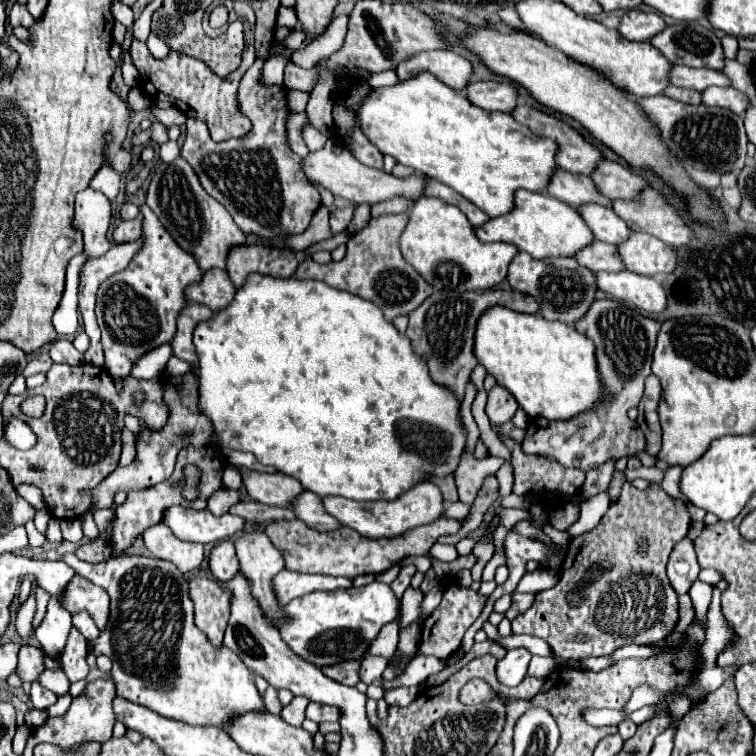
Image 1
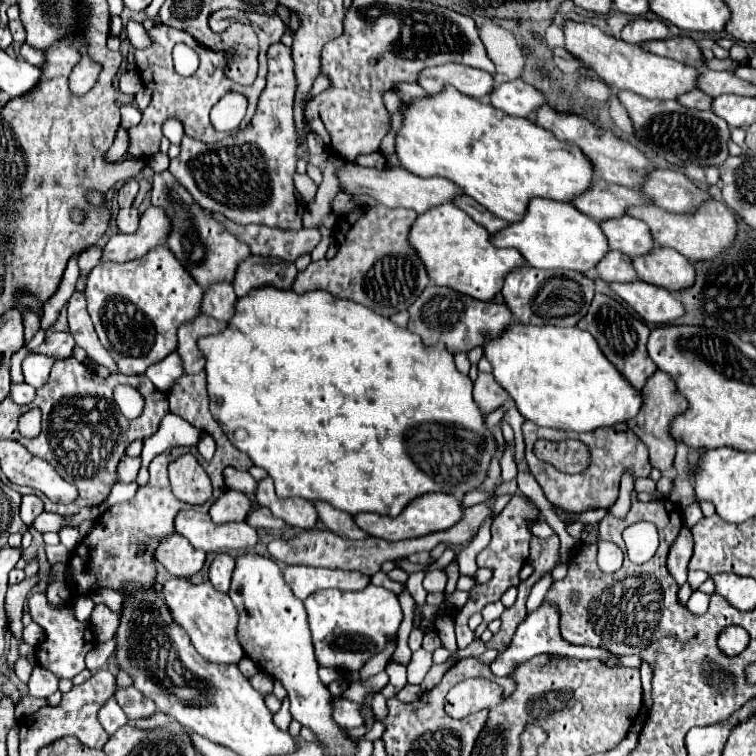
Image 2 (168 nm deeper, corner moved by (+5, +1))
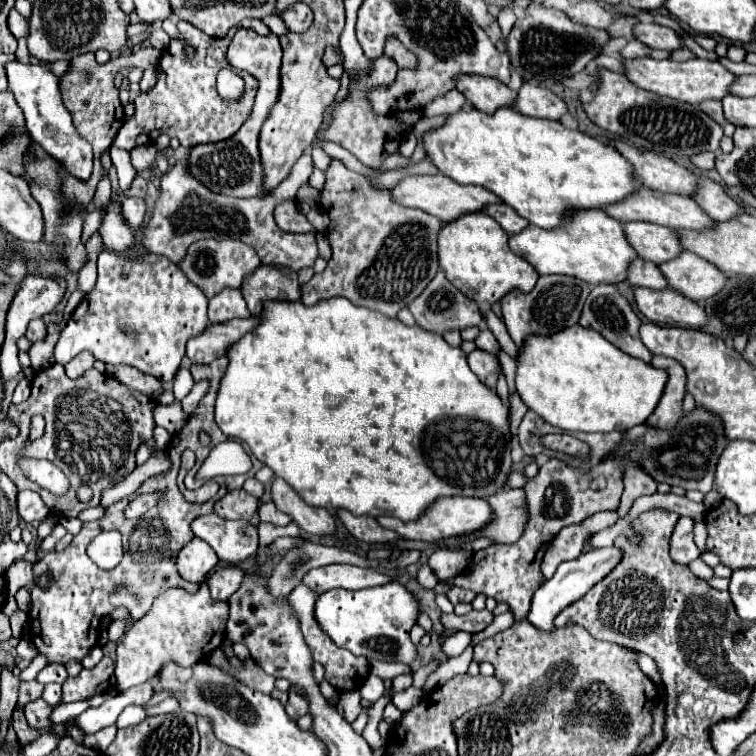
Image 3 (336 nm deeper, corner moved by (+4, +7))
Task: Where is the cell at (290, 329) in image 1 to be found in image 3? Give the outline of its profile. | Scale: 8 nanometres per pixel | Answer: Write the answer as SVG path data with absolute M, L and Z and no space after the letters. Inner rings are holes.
M333 297L333 299L321 299L317 301L315 305L305 305L301 301L267 301L263 305L263 311L259 315L259 325L257 325L257 331L251 331L247 335L243 335L237 343L233 343L229 349L227 349L227 359L229 359L229 365L225 369L225 375L221 379L221 385L219 385L219 391L217 391L217 401L215 401L215 421L219 425L219 429L227 435L227 437L235 437L235 439L241 439L249 445L251 453L267 467L273 469L273 473L281 479L287 481L287 485L291 489L295 489L295 493L307 501L309 505L315 505L315 507L323 507L323 509L329 509L329 511L335 511L335 509L347 509L351 511L353 515L369 515L369 517L379 517L379 515L391 515L391 517L397 517L401 521L413 521L417 519L425 509L427 505L431 505L437 497L449 497L449 495L465 495L465 497L485 497L485 495L493 495L501 489L505 489L505 479L509 475L509 469L511 469L511 433L509 433L509 407L501 403L501 399L497 397L497 393L493 389L485 389L485 385L479 381L479 377L469 369L467 365L467 355L457 349L457 347L451 347L441 335L437 333L427 333L425 329L419 329L417 325L413 327L407 327L403 325L399 319L389 319L385 317L383 313L379 311L371 311L367 307L357 307L353 305L351 301L343 299L343 297Z

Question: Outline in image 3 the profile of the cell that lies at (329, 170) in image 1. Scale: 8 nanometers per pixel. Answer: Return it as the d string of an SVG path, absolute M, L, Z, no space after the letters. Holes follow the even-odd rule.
M437 173L437 175L407 175L391 189L391 197L399 205L417 207L441 221L453 221L457 215L461 215L465 211L481 211L483 205L499 201L493 193L489 193L487 189L483 189L479 185L461 185L441 173Z

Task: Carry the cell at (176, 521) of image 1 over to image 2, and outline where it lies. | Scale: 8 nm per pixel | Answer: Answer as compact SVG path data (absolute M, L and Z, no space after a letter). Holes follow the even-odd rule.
M194 509L182 511L174 525L180 535L184 535L196 549L206 553L244 553L258 543L256 529L248 523L216 525L210 515Z

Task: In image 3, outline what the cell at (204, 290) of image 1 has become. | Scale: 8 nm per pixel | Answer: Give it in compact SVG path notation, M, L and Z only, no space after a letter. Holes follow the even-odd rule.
M223 289L215 297L209 299L209 321L219 323L219 321L229 321L235 317L249 317L247 303L243 301L243 295L239 289Z

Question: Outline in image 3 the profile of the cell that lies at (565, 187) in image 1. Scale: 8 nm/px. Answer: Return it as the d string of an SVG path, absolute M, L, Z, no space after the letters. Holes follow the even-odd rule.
M637 187L633 193L629 193L625 199L605 205L603 211L607 215L611 215L613 219L617 219L619 223L627 223L627 221L651 221L657 225L665 225L671 229L705 229L713 225L713 219L709 219L699 205L695 205L695 201L691 197L683 197L677 193L655 193L653 189L647 187Z

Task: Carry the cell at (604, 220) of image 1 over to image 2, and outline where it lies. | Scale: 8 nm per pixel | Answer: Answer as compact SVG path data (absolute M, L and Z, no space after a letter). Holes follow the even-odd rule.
M620 217L620 219L602 221L600 227L608 237L610 249L622 251L624 255L628 255L632 259L634 257L644 257L656 247L648 225L640 219Z

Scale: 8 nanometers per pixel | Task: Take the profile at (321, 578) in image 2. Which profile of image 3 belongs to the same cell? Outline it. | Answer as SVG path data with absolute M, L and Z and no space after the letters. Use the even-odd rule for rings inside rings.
M325 565L311 569L303 577L303 585L315 593L323 593L327 589L365 589L389 583L391 579L375 569L363 569L355 565Z

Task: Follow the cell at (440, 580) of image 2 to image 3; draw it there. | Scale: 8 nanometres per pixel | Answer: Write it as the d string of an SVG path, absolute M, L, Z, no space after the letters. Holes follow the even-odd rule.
M437 549L429 557L427 565L433 569L439 581L447 581L459 575L469 565L469 559L471 559L471 551L467 553L465 549Z

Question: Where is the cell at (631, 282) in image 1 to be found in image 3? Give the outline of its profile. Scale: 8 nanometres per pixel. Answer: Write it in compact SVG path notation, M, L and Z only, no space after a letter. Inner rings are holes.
M633 287L633 295L637 301L637 309L651 323L699 329L707 321L707 315L699 303L683 297L673 289L655 291L647 287Z

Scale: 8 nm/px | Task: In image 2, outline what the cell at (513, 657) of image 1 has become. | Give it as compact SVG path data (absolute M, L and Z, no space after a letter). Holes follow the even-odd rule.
M542 601L542 605L536 611L528 613L526 619L522 621L522 625L516 629L516 635L514 635L510 647L496 661L490 663L490 671L498 677L506 677L514 671L514 667L518 663L524 663L524 661L528 661L528 659L532 659L534 655L540 655L540 653L550 653L550 655L558 655L558 657L600 659L602 663L610 661L612 657L616 659L616 655L612 655L608 649L602 649L602 647L576 647L576 645L566 643L566 639L562 639L560 629L558 629L558 609L552 607L548 601Z

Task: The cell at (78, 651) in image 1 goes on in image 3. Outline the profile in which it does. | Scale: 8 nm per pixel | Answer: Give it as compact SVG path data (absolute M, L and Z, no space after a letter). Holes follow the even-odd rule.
M219 357L219 359L215 359L215 361L209 363L209 365L191 365L191 375L193 375L193 379L195 379L195 381L209 381L209 391L207 391L205 397L199 401L199 407L191 413L191 417L187 419L185 427L183 427L177 435L171 437L171 443L169 443L169 447L167 447L169 459L171 459L171 469L165 471L165 473L159 473L159 475L149 477L149 479L139 487L139 491L135 493L135 495L141 495L141 493L161 493L159 505L153 507L149 513L145 513L141 519L127 519L127 517L125 517L125 507L129 505L129 501L131 501L133 497L123 499L123 501L119 501L119 503L107 507L107 509L105 509L105 515L103 515L101 519L91 521L91 523L83 523L81 533L79 533L77 537L73 537L73 541L71 541L69 547L65 547L63 551L45 553L45 555L33 565L33 569L35 569L37 575L39 575L39 573L47 573L47 575L49 575L49 589L33 587L33 591L31 591L31 609L29 609L29 617L31 617L31 623L29 623L29 625L31 625L31 641L33 641L33 645L37 647L37 651L47 657L49 663L61 663L61 665L65 665L67 661L81 661L81 659L91 651L91 647L95 647L95 641L99 639L99 625L101 625L101 619L103 619L105 615L109 615L115 607L123 605L123 607L129 609L129 613L131 613L133 619L141 619L141 617L147 613L147 609L151 607L153 599L155 599L159 593L167 591L169 587L183 587L183 589L187 589L187 591L193 591L193 589L195 589L195 585L193 585L193 583L187 583L185 579L181 579L179 573L177 573L177 569L175 569L175 553L179 553L179 549L183 549L183 545L193 537L193 533L191 533L191 529L189 529L189 523L191 523L195 517L199 517L199 515L211 513L211 511L213 511L213 503L215 503L219 497L223 497L223 495L225 495L227 491L231 491L231 489L239 489L247 477L253 477L253 475L263 467L263 463L261 463L259 459L253 459L253 469L251 469L247 475L219 477L221 489L219 489L217 497L211 499L211 501L207 501L207 503L201 503L201 505L187 503L185 497L181 495L181 491L179 491L177 485L175 485L177 467L179 467L179 457L181 457L181 453L183 453L185 449L193 449L197 455L209 455L209 449L201 447L201 445L199 445L199 439L197 439L197 435L199 435L201 429L211 435L213 445L219 445L221 441L225 441L225 435L221 433L221 429L215 425L215 419L213 419L215 393L217 393L217 387L219 387L219 381L221 381L221 377L223 377L223 369L225 369L225 367L227 367L227 359L225 359L225 357ZM149 519L155 519L155 521L161 523L161 525L141 525L141 523L149 523ZM109 529L117 529L117 531L123 535L123 551L125 551L125 557L123 557L123 561L121 561L115 569L111 569L111 571L101 571L101 569L97 569L97 565L87 557L87 545L89 545L91 539L95 539L99 533L109 531Z

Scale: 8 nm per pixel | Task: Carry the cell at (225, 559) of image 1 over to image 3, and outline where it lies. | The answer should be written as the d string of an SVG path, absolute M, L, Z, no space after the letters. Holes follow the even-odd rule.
M221 565L207 577L211 597L221 601L227 601L239 589L239 581L243 581L243 569L239 565Z

